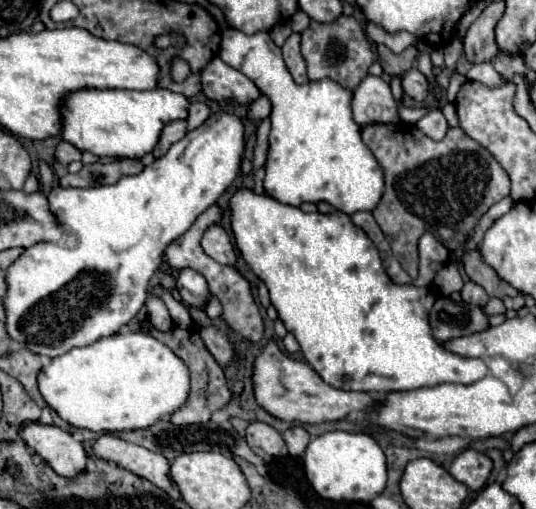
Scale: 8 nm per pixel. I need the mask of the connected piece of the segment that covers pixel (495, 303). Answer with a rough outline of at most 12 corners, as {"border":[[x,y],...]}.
{"border":[[490,298],[484,306],[486,316],[504,314],[500,298]]}

